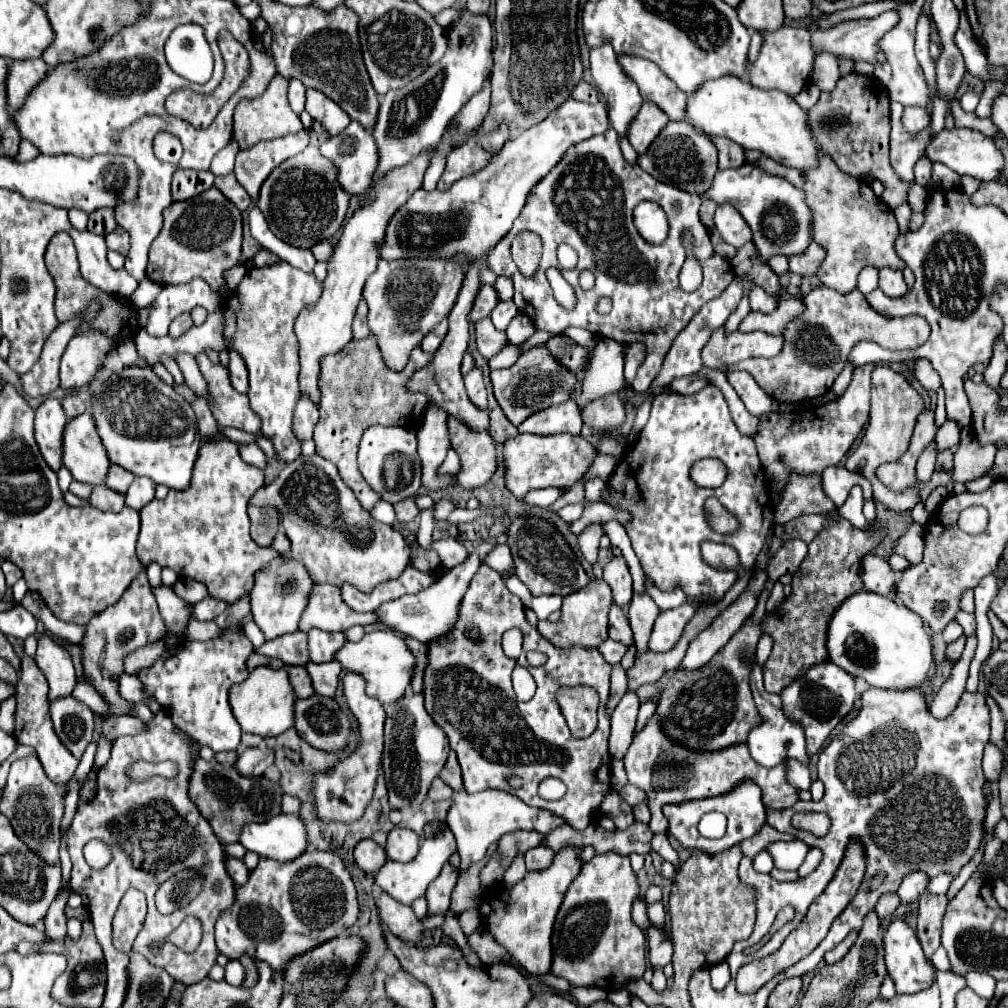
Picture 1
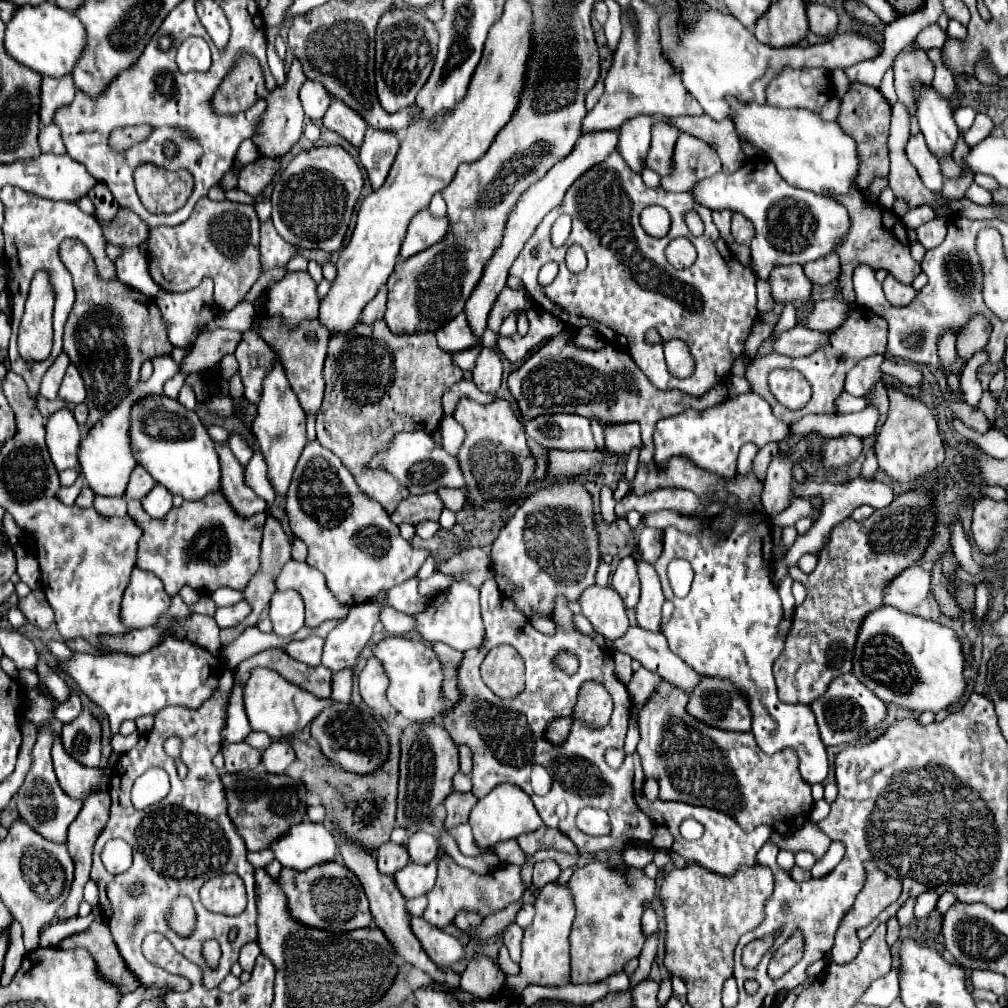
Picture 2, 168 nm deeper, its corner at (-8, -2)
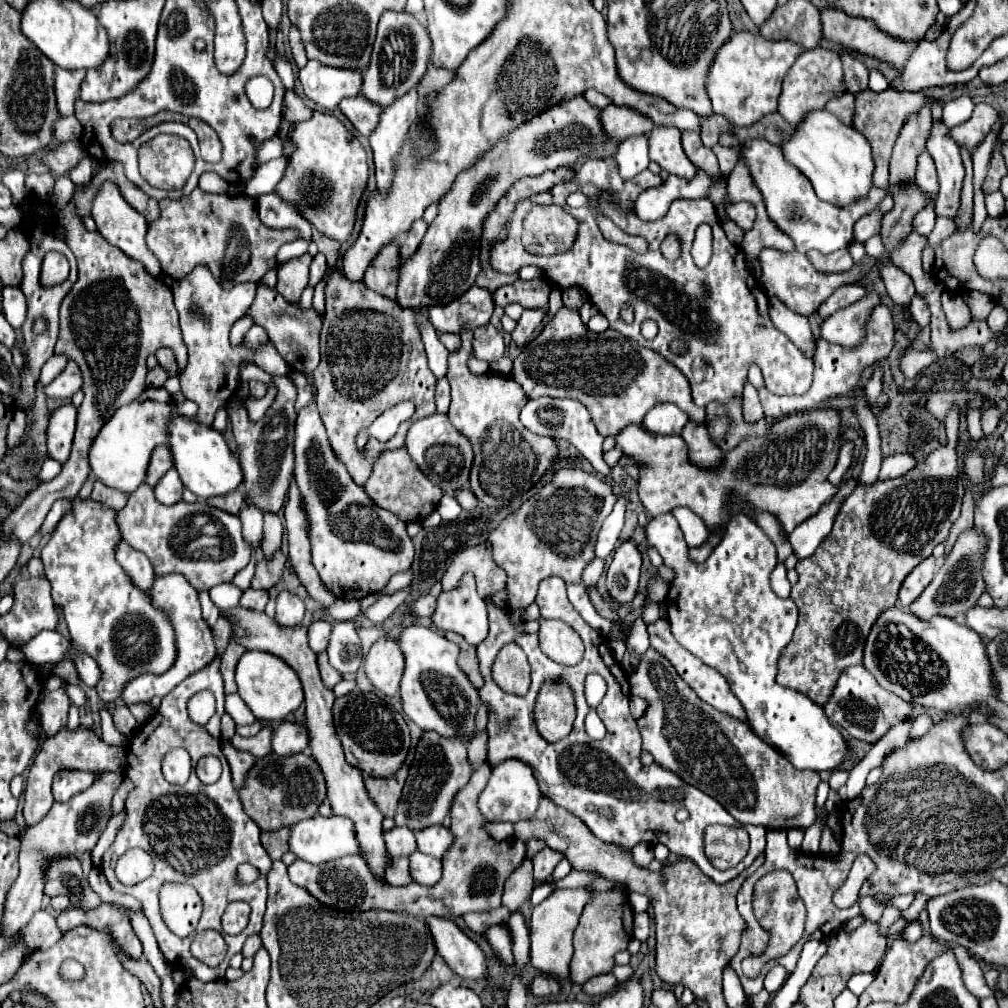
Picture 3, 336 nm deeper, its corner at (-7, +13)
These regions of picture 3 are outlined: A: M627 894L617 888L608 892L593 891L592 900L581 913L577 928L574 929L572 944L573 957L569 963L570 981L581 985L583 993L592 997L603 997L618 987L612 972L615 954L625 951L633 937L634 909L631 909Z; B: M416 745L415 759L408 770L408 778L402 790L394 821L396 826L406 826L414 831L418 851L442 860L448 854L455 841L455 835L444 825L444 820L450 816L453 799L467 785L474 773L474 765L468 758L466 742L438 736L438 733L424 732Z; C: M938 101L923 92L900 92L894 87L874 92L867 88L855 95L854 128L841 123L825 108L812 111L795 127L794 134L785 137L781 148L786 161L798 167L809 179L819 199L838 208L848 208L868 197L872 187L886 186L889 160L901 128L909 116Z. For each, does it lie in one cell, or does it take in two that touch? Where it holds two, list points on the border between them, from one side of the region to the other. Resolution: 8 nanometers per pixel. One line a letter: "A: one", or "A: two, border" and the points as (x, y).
A: two, border (611, 972), (591, 976), (581, 985)
B: two, border (443, 824), (434, 824), (414, 832)
C: two, border (854, 128), (870, 144), (874, 164), (871, 179), (874, 185)

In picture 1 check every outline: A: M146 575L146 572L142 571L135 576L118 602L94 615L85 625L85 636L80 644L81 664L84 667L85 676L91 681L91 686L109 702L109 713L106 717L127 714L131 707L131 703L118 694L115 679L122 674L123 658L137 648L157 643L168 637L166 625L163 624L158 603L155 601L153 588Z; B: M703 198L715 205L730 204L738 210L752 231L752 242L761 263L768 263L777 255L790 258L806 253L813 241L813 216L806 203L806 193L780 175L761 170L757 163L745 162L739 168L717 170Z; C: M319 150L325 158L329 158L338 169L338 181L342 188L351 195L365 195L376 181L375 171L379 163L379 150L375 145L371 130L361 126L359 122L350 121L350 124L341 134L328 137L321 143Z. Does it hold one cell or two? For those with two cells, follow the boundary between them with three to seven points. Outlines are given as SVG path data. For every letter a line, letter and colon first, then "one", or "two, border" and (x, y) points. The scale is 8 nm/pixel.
A: one
B: one
C: one

